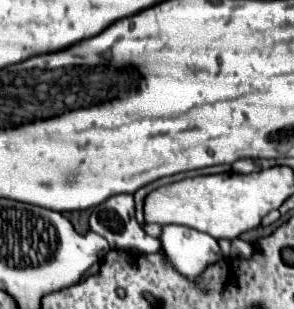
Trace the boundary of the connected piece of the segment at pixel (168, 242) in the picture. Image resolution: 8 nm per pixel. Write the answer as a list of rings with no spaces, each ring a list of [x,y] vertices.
[[[163,226],[159,240],[171,266],[197,286],[207,266],[225,258],[213,236],[187,226]]]

